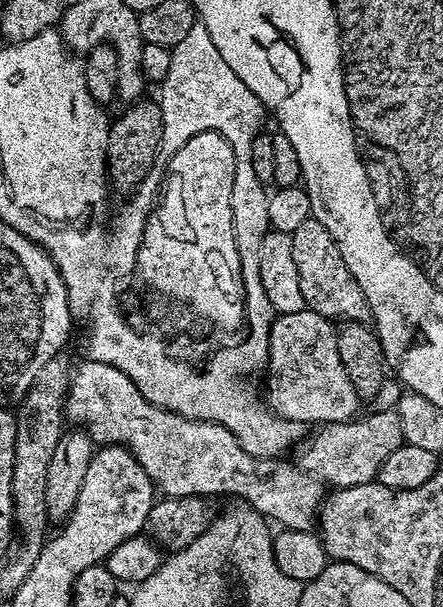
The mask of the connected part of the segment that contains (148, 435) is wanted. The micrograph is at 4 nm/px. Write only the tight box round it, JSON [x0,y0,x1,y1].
[65,360,327,531]

